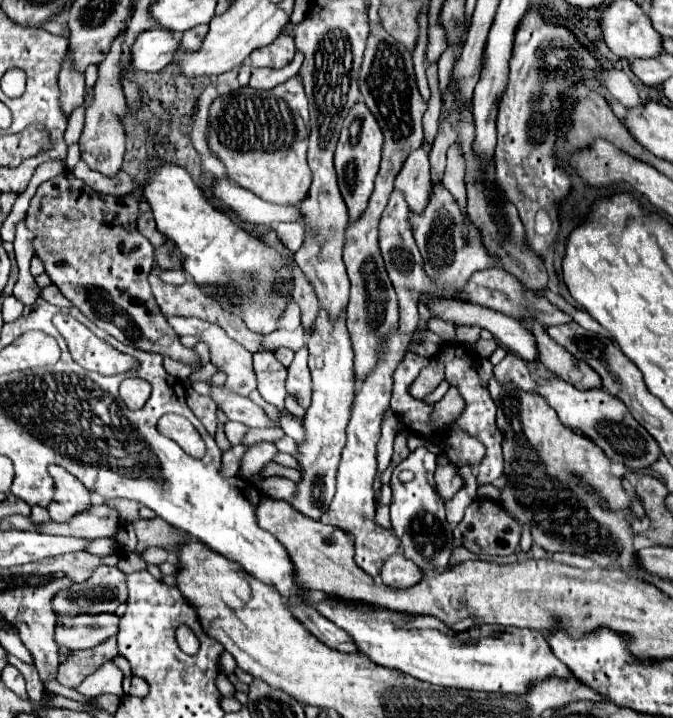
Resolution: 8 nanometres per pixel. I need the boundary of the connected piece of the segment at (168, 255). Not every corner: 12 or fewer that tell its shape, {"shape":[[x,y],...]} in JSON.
{"shape":[[167,239],[165,247],[155,249],[155,265],[173,269],[181,263],[175,245]]}

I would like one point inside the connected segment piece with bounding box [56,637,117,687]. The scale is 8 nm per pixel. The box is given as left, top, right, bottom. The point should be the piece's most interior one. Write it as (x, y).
(83, 663)

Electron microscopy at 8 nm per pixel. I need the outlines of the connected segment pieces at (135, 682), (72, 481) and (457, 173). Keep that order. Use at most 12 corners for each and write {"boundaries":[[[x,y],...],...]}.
{"boundaries":[[[132,676],[129,695],[143,698],[147,696],[147,682]],[[49,465],[55,481],[51,519],[65,523],[89,507],[89,491],[59,465]],[[457,143],[447,149],[443,185],[465,209],[465,157]]]}

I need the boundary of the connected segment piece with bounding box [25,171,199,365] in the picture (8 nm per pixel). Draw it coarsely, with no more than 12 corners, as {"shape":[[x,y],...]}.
{"shape":[[65,171],[25,225],[61,293],[121,343],[199,365],[159,311],[139,195]]}

